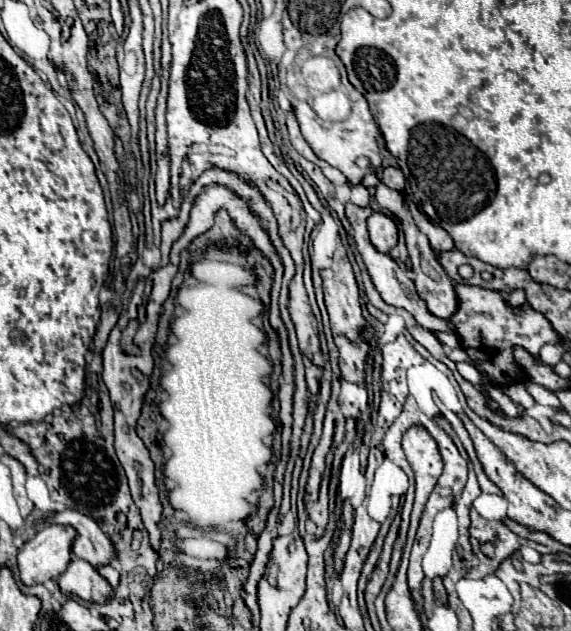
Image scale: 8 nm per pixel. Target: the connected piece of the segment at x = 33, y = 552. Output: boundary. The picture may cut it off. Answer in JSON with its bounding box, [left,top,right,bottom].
[18,526,72,586]

